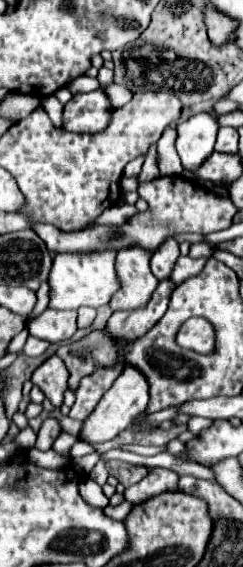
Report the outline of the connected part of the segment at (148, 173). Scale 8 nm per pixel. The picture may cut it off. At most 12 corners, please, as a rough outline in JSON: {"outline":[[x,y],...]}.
{"outline":[[156,145],[146,155],[138,175],[140,183],[160,176],[156,164]]}

